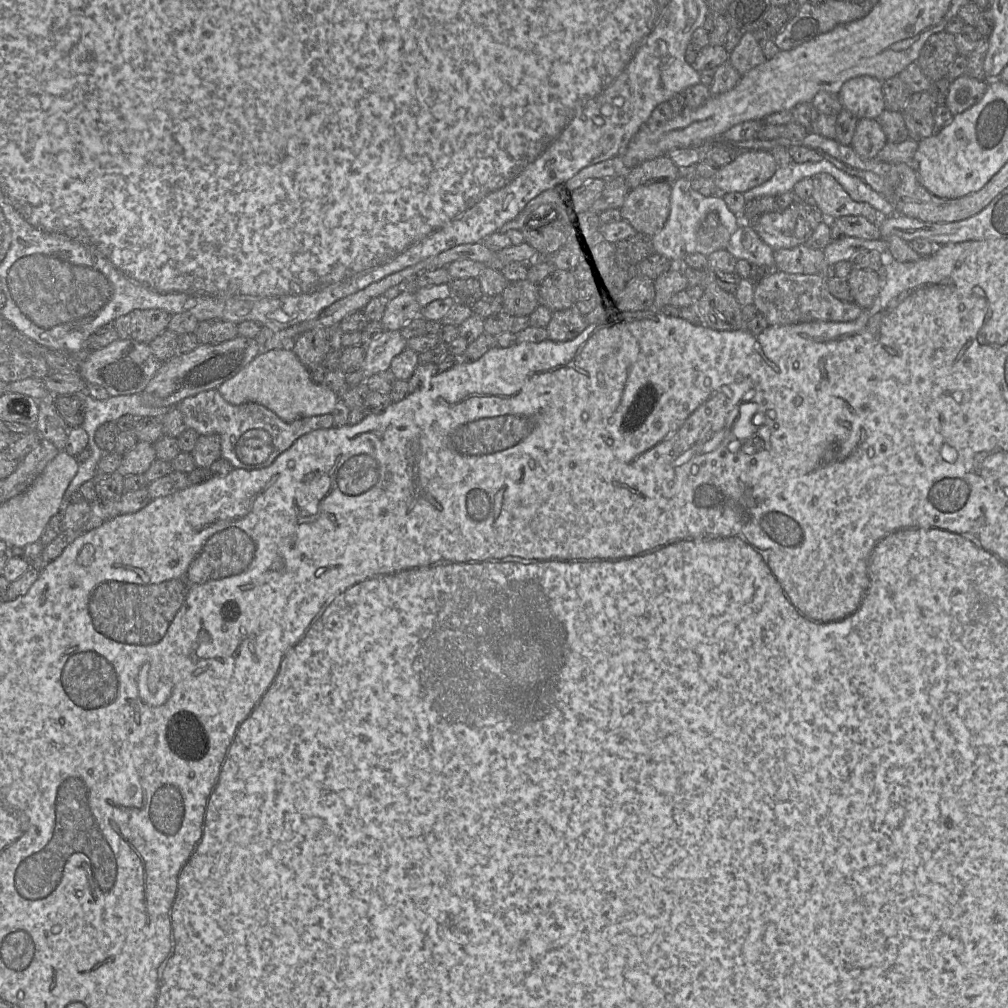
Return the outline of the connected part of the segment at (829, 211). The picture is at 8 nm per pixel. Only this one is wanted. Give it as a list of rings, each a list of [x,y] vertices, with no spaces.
[[[819,173],[812,177],[811,202],[827,220],[843,216],[863,216],[871,223],[879,223],[880,215],[870,204],[856,202],[830,174]]]

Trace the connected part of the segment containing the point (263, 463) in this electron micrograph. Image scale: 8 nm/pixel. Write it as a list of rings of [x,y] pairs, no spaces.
[[[217,389],[187,397],[175,407],[182,413],[187,428],[195,430],[199,435],[218,434],[220,436],[221,457],[229,461],[234,470],[264,469],[270,466],[299,437],[318,429],[335,426],[331,413],[286,421],[258,403],[246,402],[232,405],[222,397]]]

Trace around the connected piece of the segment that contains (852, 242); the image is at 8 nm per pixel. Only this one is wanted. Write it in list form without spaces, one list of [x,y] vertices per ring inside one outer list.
[[[847,236],[842,240],[831,241],[823,249],[826,267],[833,266],[840,261],[849,261],[849,259],[859,251],[877,251],[884,255],[885,260],[889,258],[887,255],[888,244],[886,240],[866,240]]]

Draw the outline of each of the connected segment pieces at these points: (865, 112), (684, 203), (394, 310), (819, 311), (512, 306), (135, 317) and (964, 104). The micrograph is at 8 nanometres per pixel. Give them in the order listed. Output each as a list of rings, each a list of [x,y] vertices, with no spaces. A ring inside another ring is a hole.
[[[871,76],[855,77],[842,85],[837,98],[858,120],[877,119],[885,110],[882,83]]]
[[[679,177],[672,184],[670,215],[668,220],[665,226],[651,237],[654,252],[667,257],[674,264],[682,264],[685,257],[693,253],[700,253],[708,257],[717,250],[727,249],[731,236],[740,224],[740,215],[734,214],[728,208],[722,195],[703,196],[692,189],[691,180]]]
[[[404,290],[390,296],[381,319],[384,330],[399,331],[407,322],[420,315],[421,308],[413,290]]]
[[[773,270],[754,287],[754,302],[770,326],[797,325],[810,322],[851,322],[863,309],[854,301],[846,302],[834,297],[828,290],[823,273],[790,274]]]
[[[526,280],[508,282],[502,294],[503,310],[511,316],[527,316],[539,306],[538,285]]]
[[[136,309],[114,321],[120,339],[149,343],[167,329],[169,313],[157,309]]]
[[[964,74],[951,82],[945,105],[953,116],[963,113],[982,100],[988,84]]]

